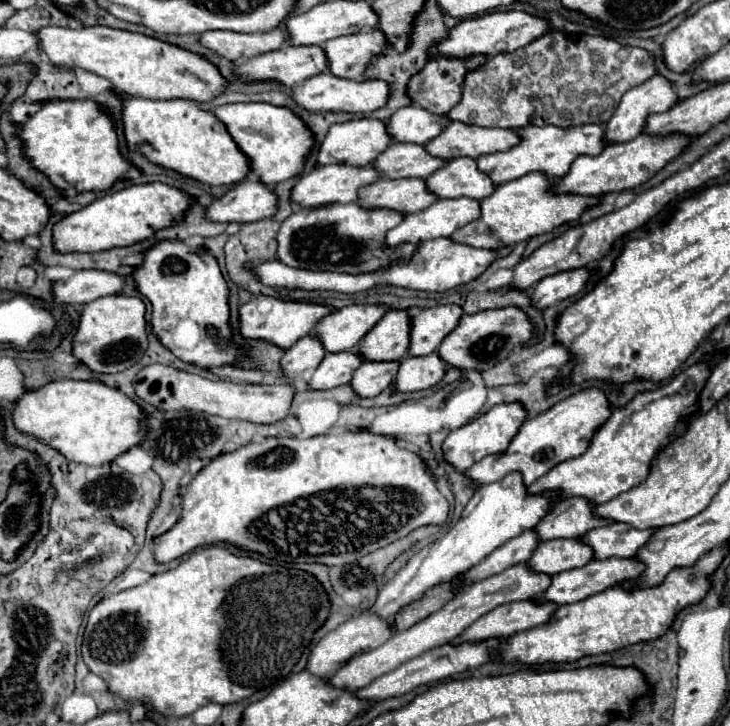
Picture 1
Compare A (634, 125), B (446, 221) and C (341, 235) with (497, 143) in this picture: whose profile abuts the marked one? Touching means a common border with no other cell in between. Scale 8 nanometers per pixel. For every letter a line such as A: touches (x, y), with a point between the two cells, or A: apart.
A: apart
B: apart
C: apart

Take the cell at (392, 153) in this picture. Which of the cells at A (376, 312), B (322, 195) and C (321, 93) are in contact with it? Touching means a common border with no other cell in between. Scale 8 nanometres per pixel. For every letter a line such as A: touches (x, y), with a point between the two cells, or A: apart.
A: apart
B: touches (377, 170)
C: apart

